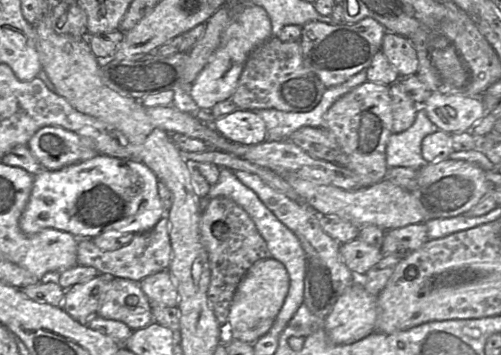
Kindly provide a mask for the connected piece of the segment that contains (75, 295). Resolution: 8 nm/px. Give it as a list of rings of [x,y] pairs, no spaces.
[[[99,273],[87,281],[71,286],[65,290],[64,299],[59,307],[73,319],[86,324],[89,318],[97,315],[103,286],[113,277]]]

